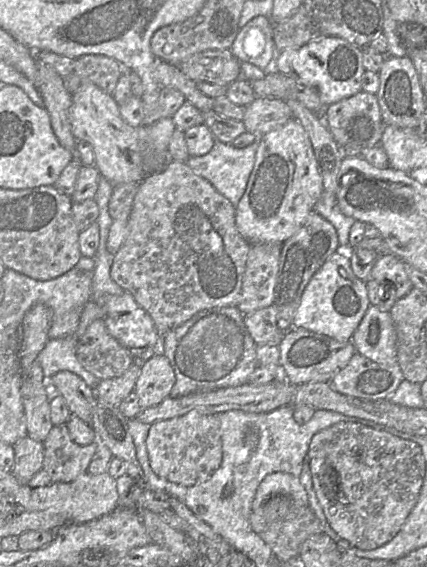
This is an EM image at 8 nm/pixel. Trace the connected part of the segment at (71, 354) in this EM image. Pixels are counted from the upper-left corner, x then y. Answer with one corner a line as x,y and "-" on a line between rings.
68,336
49,339
38,354
36,360
41,368
46,368
46,362
53,364
55,369
70,371
80,376
89,387
95,387
100,379
87,371
76,356
78,338

